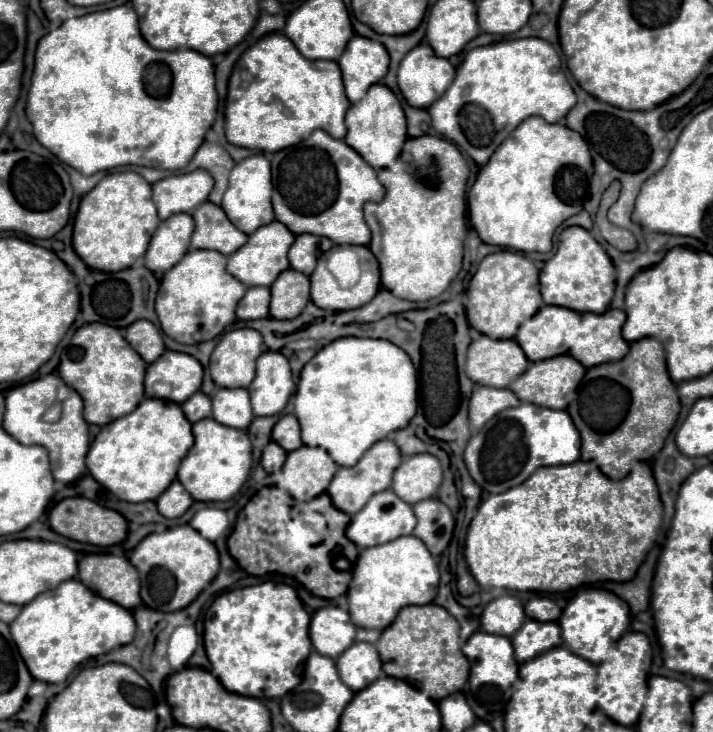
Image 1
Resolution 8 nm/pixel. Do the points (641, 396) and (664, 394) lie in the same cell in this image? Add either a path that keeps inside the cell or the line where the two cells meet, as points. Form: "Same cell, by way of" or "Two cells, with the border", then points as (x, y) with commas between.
Same cell, by way of (652, 390)

